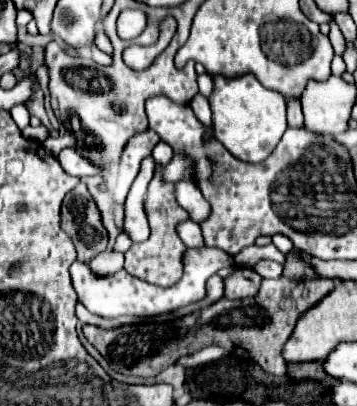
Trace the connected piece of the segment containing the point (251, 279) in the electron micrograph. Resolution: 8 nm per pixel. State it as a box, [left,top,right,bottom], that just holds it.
[224,266,262,298]

